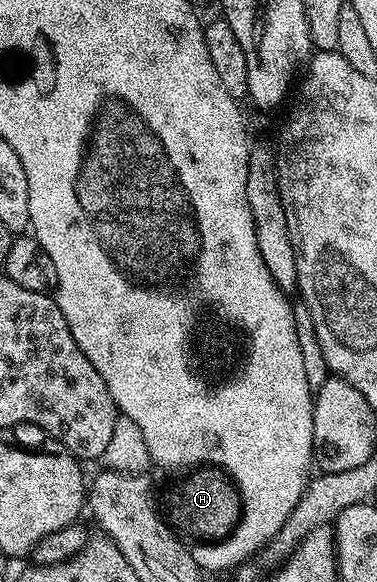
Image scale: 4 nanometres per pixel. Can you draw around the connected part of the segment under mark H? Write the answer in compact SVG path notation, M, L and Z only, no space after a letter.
M196 468L193 469L186 478L182 479L168 494L166 498L166 510L164 506L164 514L167 519L167 522L169 522L171 529L176 531L177 533L180 533L183 537L189 538L188 536L192 538L198 538L194 539L200 542L215 542L215 541L222 541L223 539L229 537L229 534L231 531L235 529L235 527L238 524L239 519L241 518L241 512L242 512L242 499L239 496L238 487L235 486L234 482L231 481L229 478L229 475L226 474L225 471L217 469L217 468Z

